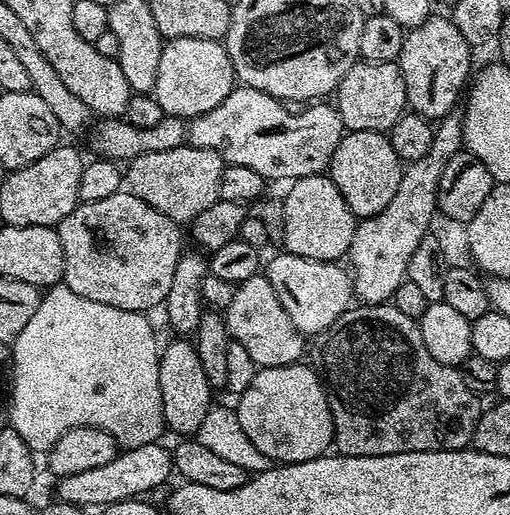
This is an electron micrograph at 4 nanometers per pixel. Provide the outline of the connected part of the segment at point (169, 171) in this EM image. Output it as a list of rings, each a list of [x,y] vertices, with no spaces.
[[[189,143],[180,147],[172,147],[172,151],[148,151],[148,155],[140,155],[131,159],[124,169],[124,185],[129,192],[134,193],[144,203],[156,207],[168,219],[179,223],[189,223],[196,220],[200,211],[208,211],[212,203],[218,201],[220,195],[220,175],[224,168],[222,156],[211,149],[201,149]]]

